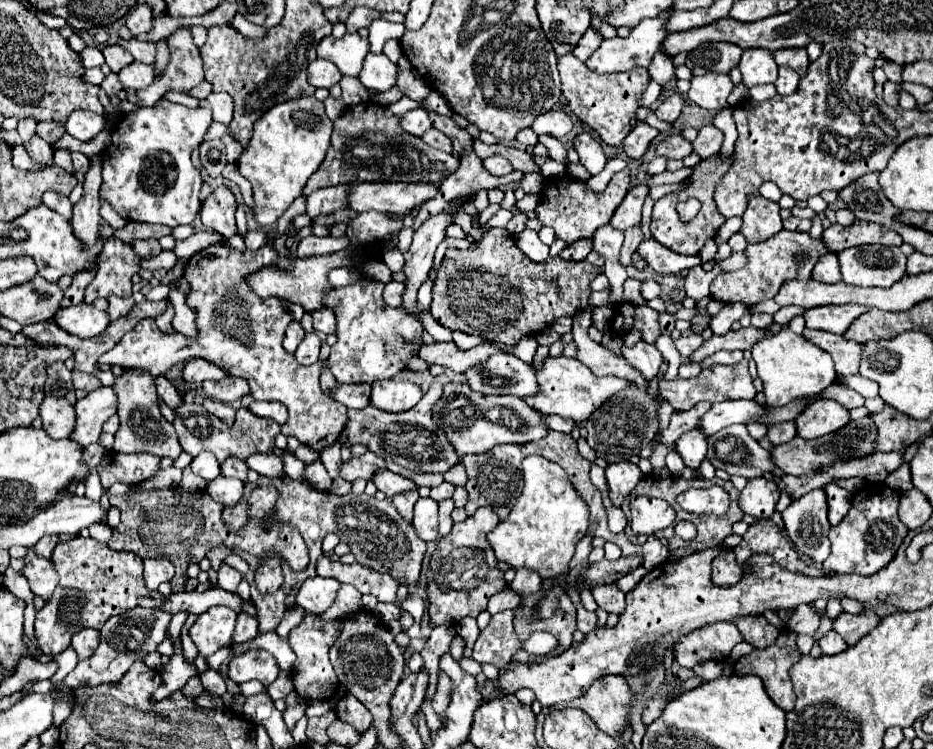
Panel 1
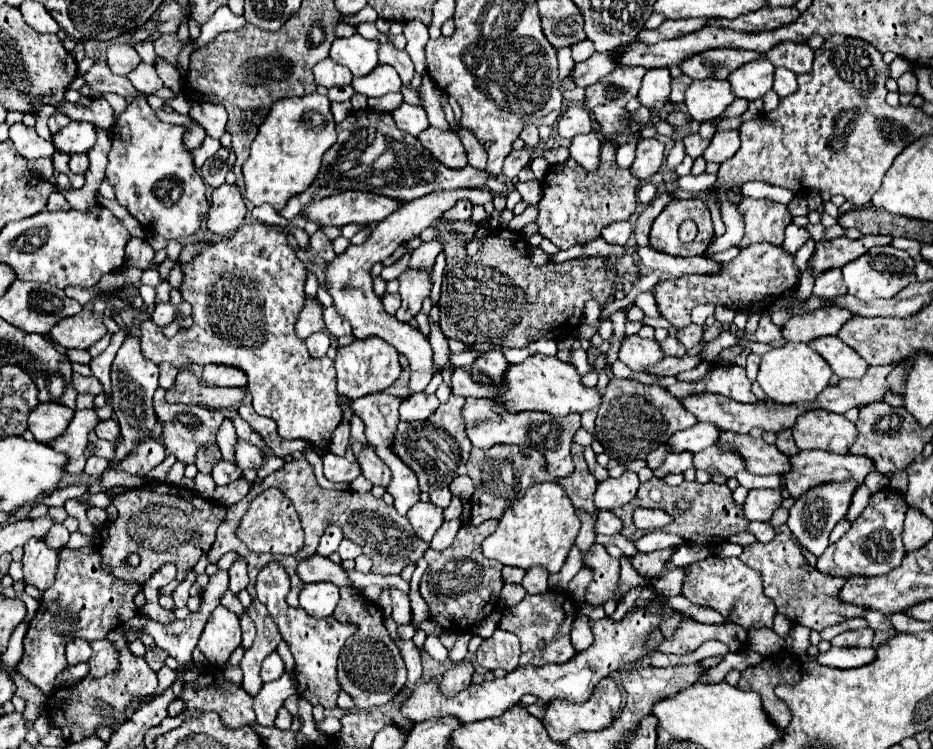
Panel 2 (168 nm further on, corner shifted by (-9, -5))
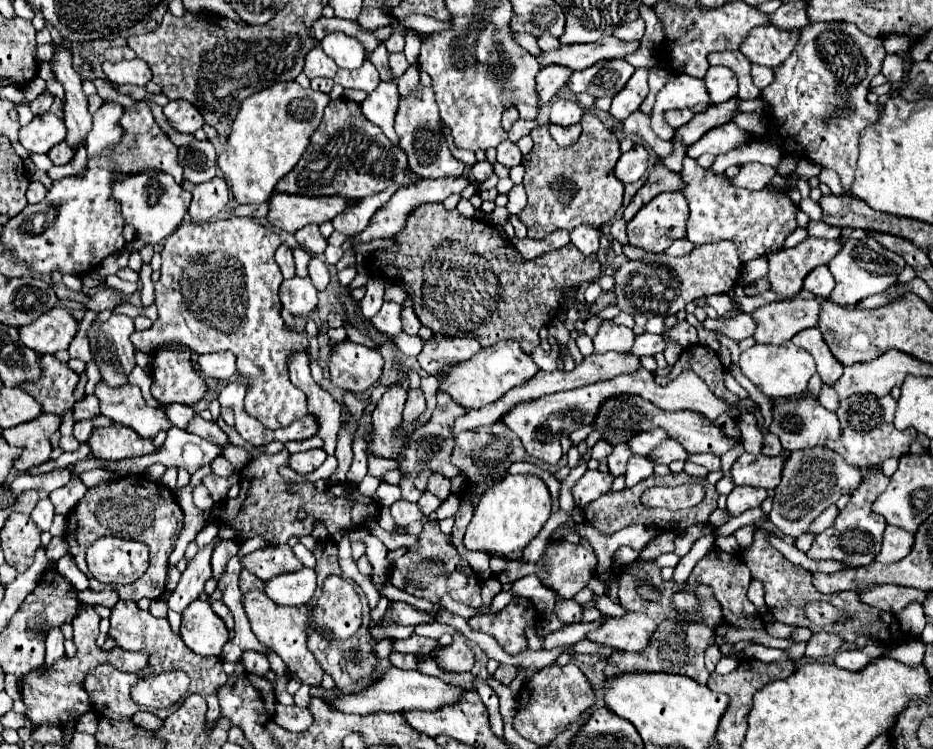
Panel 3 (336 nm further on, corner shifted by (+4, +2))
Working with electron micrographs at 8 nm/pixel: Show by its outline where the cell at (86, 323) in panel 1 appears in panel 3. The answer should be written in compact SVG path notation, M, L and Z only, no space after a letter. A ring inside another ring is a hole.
M54 307L52 311L38 317L32 325L20 327L20 341L36 353L56 353L68 349L78 333L78 321L66 307Z

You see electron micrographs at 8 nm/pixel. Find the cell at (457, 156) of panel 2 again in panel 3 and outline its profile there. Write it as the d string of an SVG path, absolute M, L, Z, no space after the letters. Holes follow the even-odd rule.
M422 87L414 97L400 99L400 109L396 115L396 133L400 137L402 149L408 153L410 169L418 173L424 179L436 179L436 177L460 177L464 171L464 163L452 157L446 139L440 129L440 115L438 105L434 99L434 91L428 87Z

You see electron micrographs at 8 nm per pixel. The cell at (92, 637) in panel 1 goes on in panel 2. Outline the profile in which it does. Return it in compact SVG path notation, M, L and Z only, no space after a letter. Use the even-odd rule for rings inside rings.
M77 638L77 640L67 642L65 658L67 658L67 664L69 664L69 666L75 666L75 664L79 664L79 662L87 662L87 660L91 658L89 642L83 640L83 638Z

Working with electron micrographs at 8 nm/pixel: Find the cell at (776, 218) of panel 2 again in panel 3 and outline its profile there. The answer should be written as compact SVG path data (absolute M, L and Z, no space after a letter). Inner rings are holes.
M688 155L684 157L682 179L686 181L684 195L690 205L688 239L694 245L730 239L736 243L740 259L746 263L764 253L780 251L784 239L798 227L798 207L790 201L786 191L738 189L734 185L728 185L728 179L724 175L714 175L710 169L698 167L698 163Z

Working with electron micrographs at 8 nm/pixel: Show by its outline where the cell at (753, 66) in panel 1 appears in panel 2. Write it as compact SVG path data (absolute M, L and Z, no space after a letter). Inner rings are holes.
M761 58L737 68L735 72L731 72L727 80L731 84L731 92L735 94L735 98L745 98L753 102L771 90L773 72L775 72L773 64Z

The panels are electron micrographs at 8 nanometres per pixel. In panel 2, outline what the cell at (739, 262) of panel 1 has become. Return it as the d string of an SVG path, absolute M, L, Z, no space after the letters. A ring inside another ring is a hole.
M651 246L639 248L637 252L643 266L651 270L659 270L665 276L685 276L685 274L715 274L719 272L721 264L699 256L699 258L675 258L665 252L657 252Z

